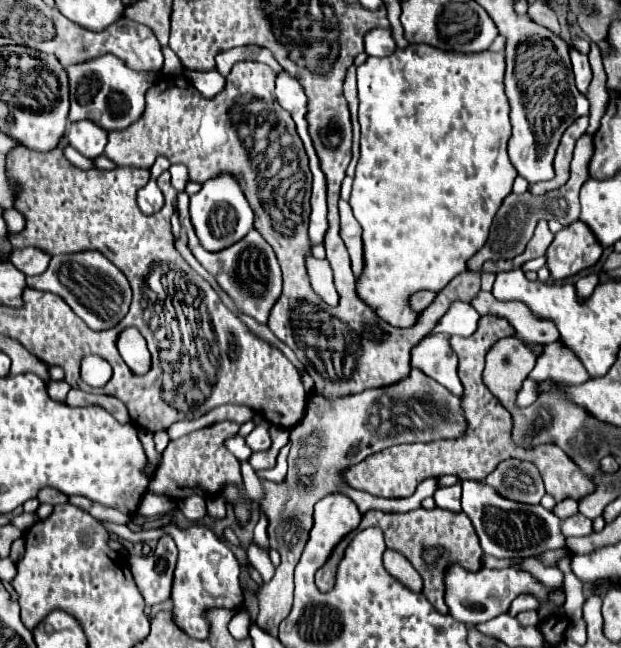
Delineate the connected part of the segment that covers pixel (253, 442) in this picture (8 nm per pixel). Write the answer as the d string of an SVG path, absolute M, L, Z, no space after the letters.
M262 420L248 436L246 436L246 444L250 446L250 450L258 452L258 450L268 450L272 440L270 440L270 432L268 432L268 424Z

